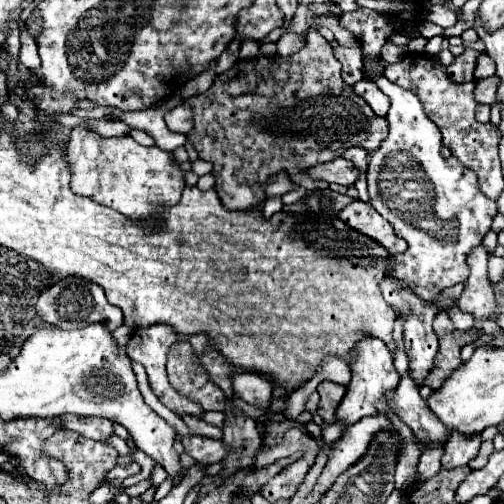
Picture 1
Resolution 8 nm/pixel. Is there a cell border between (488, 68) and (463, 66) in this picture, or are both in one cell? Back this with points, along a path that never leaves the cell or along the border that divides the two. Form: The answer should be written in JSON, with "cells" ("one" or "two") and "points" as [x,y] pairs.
{"cells":"two","points":[[475,80],[474,71],[476,70],[476,63],[484,53]]}

